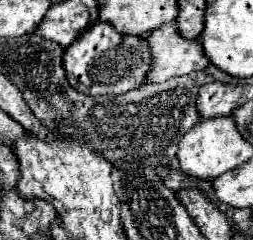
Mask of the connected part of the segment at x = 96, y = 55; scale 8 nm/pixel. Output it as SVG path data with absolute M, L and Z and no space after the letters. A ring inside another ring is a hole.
M110 22L92 24L66 48L64 54L64 68L70 86L88 96L118 96L142 86L146 82L150 64L152 58L148 40L140 36L122 36Z

